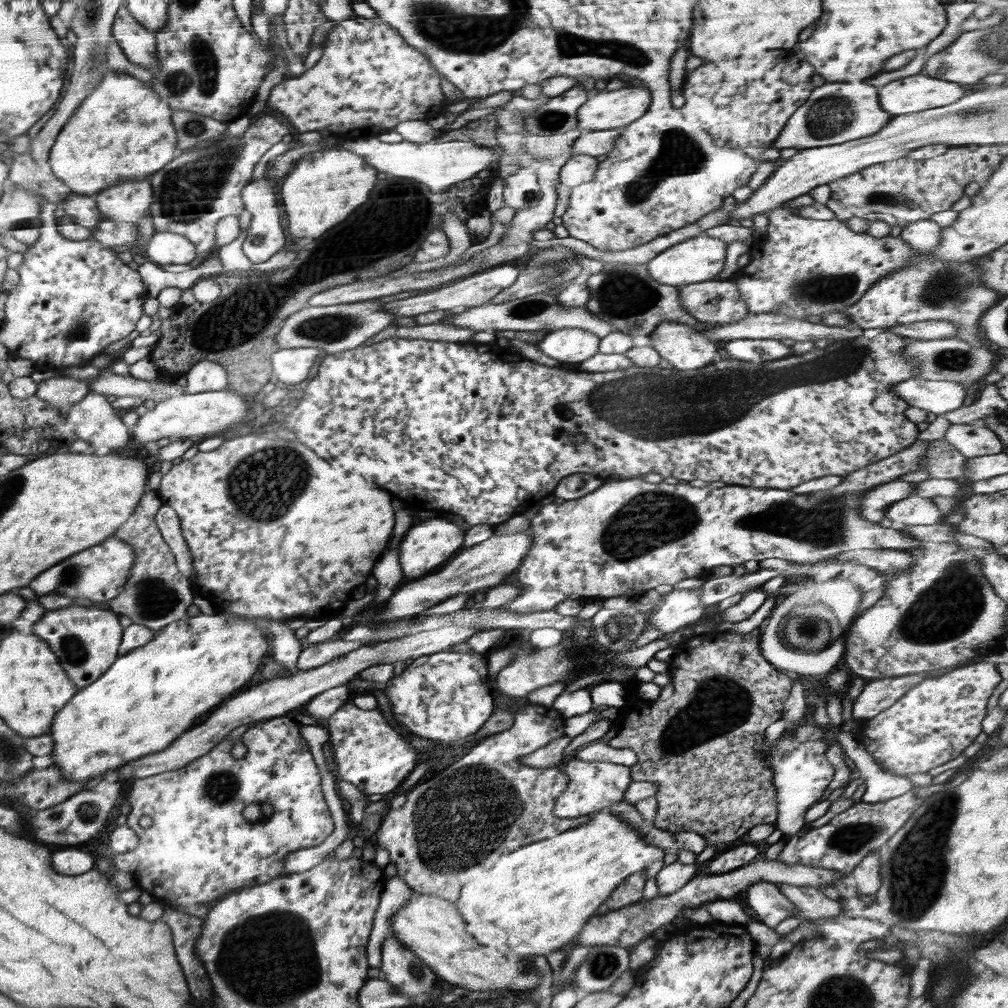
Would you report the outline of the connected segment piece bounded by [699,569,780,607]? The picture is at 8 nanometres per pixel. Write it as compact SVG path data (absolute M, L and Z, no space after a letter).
M759 569L755 572L746 571L741 575L734 574L729 570L729 575L705 580L701 586L701 598L699 599L705 607L712 606L712 604L718 604L721 600L730 598L736 593L745 593L756 589L779 574L779 570L776 569Z

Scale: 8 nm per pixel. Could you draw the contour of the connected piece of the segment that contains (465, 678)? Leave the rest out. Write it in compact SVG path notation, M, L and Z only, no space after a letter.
M440 651L408 661L406 668L389 680L384 694L389 698L391 714L404 728L418 738L428 738L437 744L451 746L452 742L470 738L492 716L495 697L489 687L488 657L480 653Z

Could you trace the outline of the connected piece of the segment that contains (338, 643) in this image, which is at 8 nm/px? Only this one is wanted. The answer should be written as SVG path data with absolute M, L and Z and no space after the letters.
M337 637L330 641L310 645L300 653L296 668L299 670L318 668L318 666L345 655L351 650L365 646L366 641L367 640L345 641Z

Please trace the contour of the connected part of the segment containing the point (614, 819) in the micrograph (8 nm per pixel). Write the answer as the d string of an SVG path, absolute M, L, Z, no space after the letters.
M610 814L608 816L608 824L600 824L596 826L596 822L587 822L586 824L575 826L573 829L562 831L560 834L550 836L548 838L542 839L538 842L533 842L532 844L521 846L518 850L510 851L510 854L505 854L498 859L498 862L494 863L494 866L490 868L490 872L482 874L482 878L474 880L474 882L468 882L465 884L460 891L460 896L455 902L459 913L462 915L464 922L468 924L468 930L478 936L478 940L482 942L482 946L490 950L494 948L497 951L506 952L508 948L508 954L518 956L517 959L520 959L522 962L526 961L530 963L530 956L536 956L536 954L545 955L552 967L553 971L553 985L552 993L553 996L558 994L558 981L560 981L560 972L562 967L565 965L564 960L566 960L566 953L564 953L561 947L571 942L575 935L578 934L582 927L589 921L589 918L596 914L595 910L619 887L619 884L624 882L631 874L640 872L644 870L646 866L646 841L642 835L639 835L639 832L632 826L626 819L623 819L621 816L614 816Z

